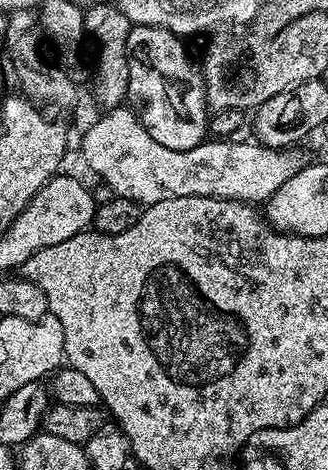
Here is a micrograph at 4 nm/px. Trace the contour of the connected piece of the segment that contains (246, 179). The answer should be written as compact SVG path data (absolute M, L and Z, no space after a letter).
M130 106L112 107L83 135L83 159L87 167L108 187L112 196L131 198L142 205L150 205L169 197L217 197L218 199L240 199L252 205L266 204L267 200L305 166L305 158L299 149L276 149L264 147L258 141L235 143L239 141L204 141L188 151L165 149L158 141L153 141L144 129L139 116Z

